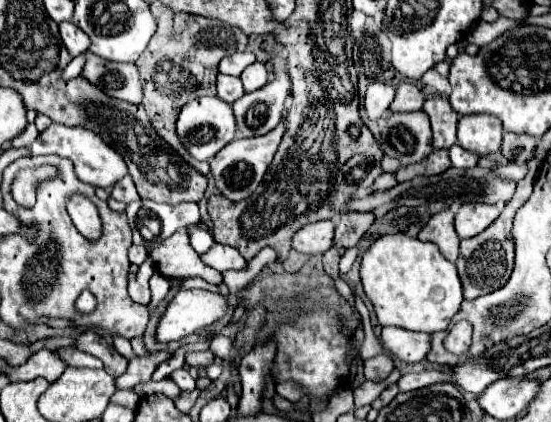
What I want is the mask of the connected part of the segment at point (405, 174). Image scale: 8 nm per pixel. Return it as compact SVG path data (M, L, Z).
M432 150L432 154L428 158L424 158L422 162L410 164L408 168L400 168L396 172L396 178L398 178L398 182L406 182L408 178L414 178L414 176L442 174L448 168L450 168L450 160L446 158L446 150Z

